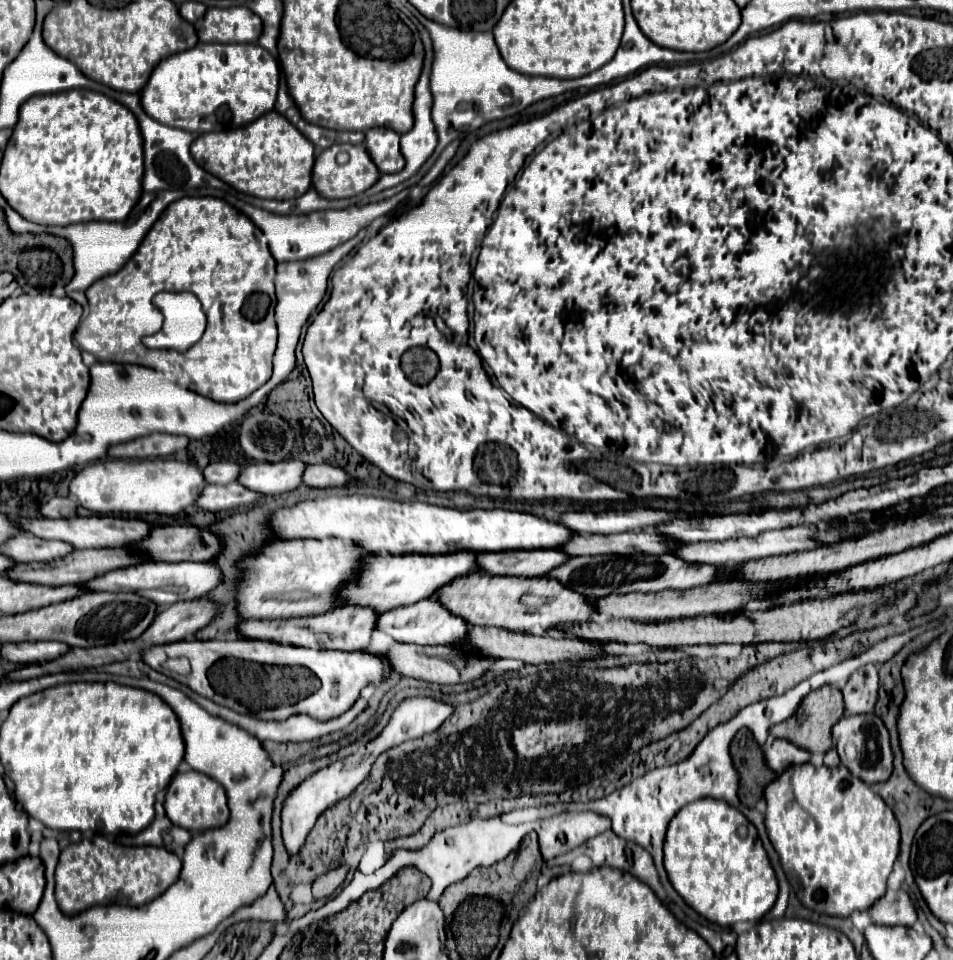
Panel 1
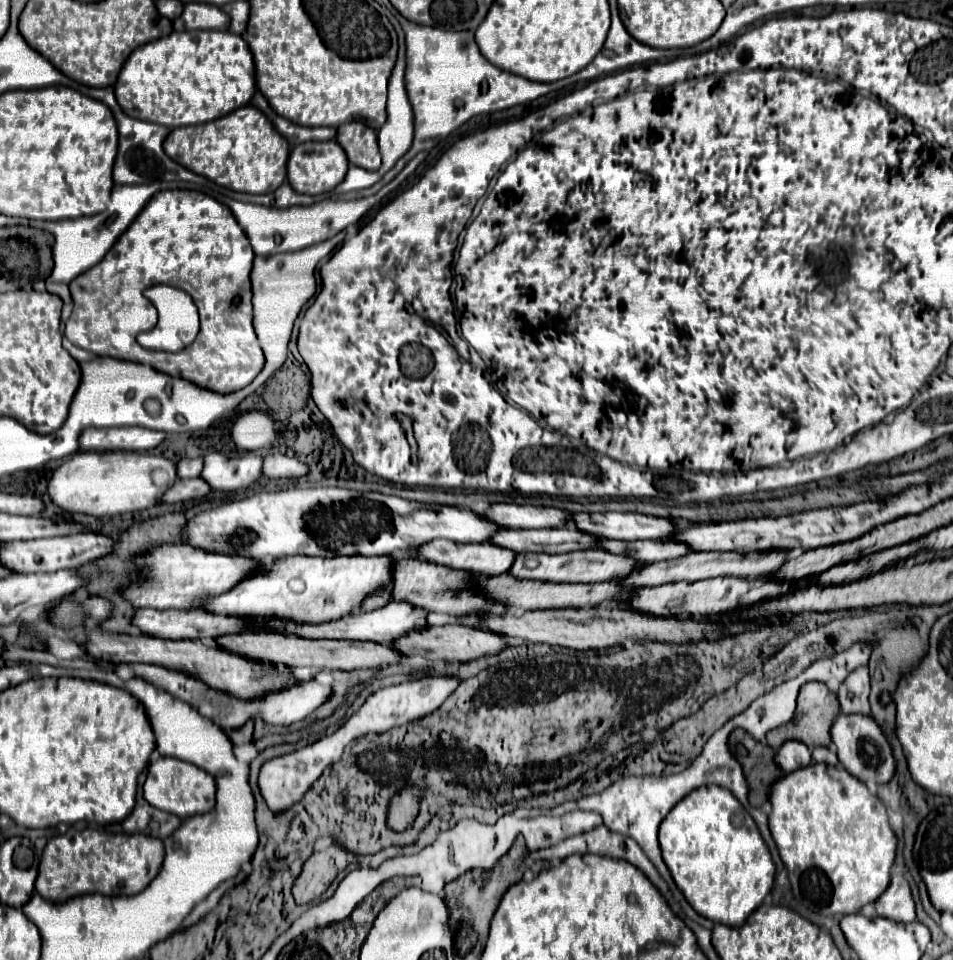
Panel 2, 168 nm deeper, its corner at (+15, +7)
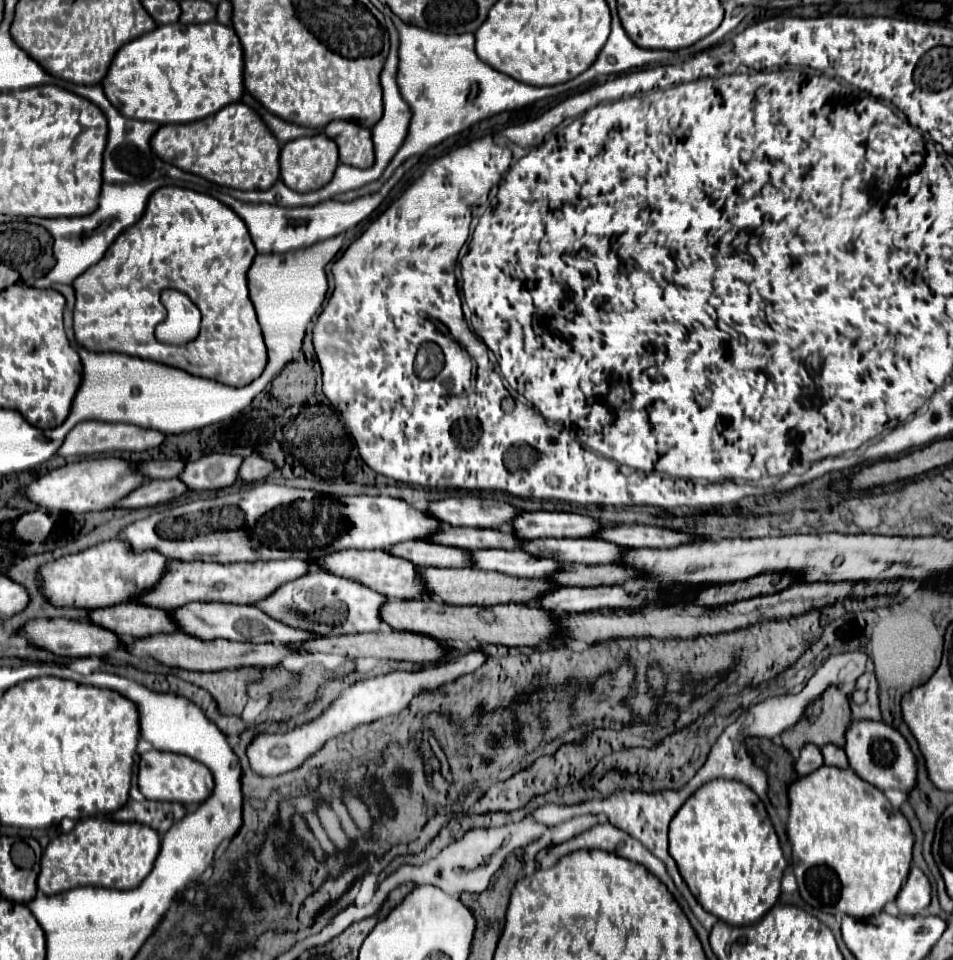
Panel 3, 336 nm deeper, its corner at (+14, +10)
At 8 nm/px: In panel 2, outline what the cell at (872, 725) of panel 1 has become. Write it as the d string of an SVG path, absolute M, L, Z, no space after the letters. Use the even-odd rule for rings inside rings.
M839 715L831 729L833 743L841 765L859 781L875 781L877 785L889 783L895 773L895 757L879 725L867 715Z

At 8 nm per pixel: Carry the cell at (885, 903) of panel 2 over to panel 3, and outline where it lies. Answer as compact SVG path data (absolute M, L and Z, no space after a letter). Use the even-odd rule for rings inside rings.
M916 866L910 868L910 874L894 902L902 914L910 914L910 916L918 914L930 904L930 882L920 868Z

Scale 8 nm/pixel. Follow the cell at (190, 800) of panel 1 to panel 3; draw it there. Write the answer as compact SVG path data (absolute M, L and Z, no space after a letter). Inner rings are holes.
M150 750L148 754L142 754L142 758L140 758L138 786L140 786L140 792L150 800L202 804L204 800L208 800L208 796L214 790L214 778L212 778L212 772L204 764L200 764L188 756Z

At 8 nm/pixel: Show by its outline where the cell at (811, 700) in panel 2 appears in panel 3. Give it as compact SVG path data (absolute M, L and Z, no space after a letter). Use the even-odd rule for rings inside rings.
M828 686L820 698L816 698L812 704L806 706L802 718L788 730L784 730L780 734L784 748L796 758L800 748L808 742L816 744L816 746L824 746L824 744L834 744L838 748L844 746L844 732L850 724L850 706L848 706L848 698L836 688L836 686Z

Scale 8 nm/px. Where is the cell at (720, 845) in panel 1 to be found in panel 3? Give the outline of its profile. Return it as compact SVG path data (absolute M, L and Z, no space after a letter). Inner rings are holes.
M714 780L706 786L700 786L672 818L668 840L670 856L676 860L678 870L682 870L682 878L690 892L700 902L700 906L706 906L706 910L710 910L710 914L716 918L734 926L742 926L758 922L758 918L762 918L762 914L766 914L766 910L776 904L786 860L764 804L748 786L730 780Z

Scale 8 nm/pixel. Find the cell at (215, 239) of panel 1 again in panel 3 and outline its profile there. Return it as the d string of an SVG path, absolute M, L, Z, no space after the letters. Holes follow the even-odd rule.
M178 186L158 188L142 214L142 218L124 230L114 244L108 248L104 258L90 266L84 274L74 280L76 290L76 306L74 306L74 334L76 340L88 350L114 350L130 356L162 362L166 366L182 368L198 376L214 378L228 386L246 386L254 382L264 366L266 366L266 346L262 340L262 332L256 320L254 306L248 296L248 280L246 272L256 256L254 244L250 242L250 234L246 224L222 202L208 194L200 194L194 190ZM162 288L176 288L190 296L190 300L202 312L202 330L200 330L200 346L192 350L198 358L190 358L188 346L170 346L162 344L154 338L154 329L164 320L166 310L160 302Z

